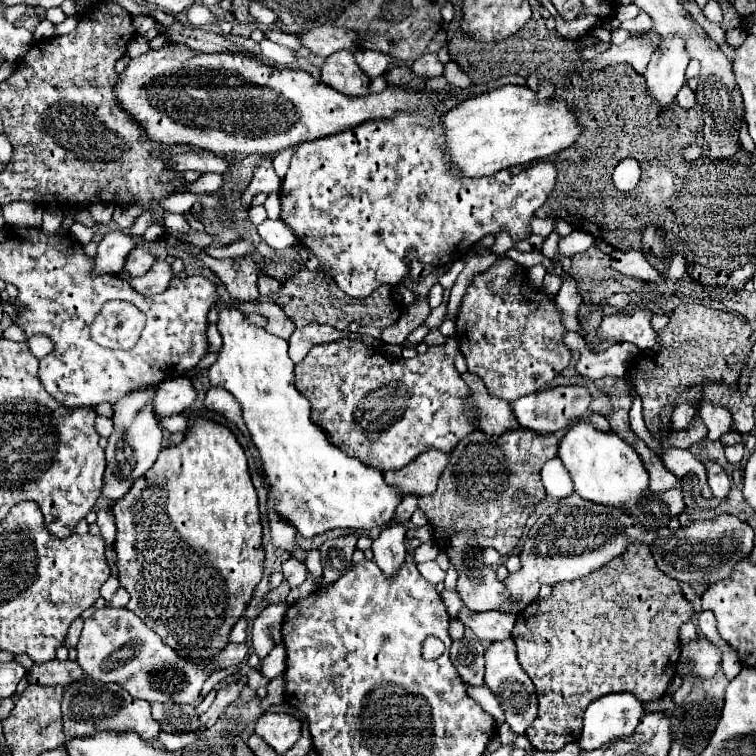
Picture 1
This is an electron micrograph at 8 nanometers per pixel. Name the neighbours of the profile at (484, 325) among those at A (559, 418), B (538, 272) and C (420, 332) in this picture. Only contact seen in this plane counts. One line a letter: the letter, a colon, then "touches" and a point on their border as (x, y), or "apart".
A: touches (527, 394)
B: touches (531, 282)
C: apart

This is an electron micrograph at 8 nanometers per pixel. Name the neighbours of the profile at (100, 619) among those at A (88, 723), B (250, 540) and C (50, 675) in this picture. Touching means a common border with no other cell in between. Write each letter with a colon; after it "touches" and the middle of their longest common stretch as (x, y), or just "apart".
A: touches (119, 686)
B: touches (170, 646)
C: touches (80, 667)

